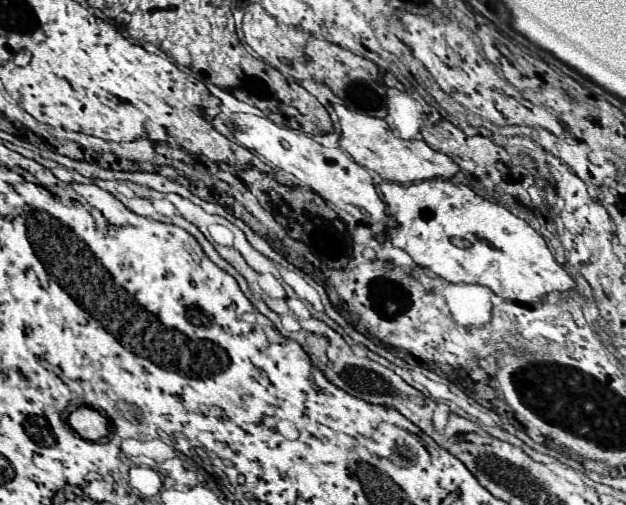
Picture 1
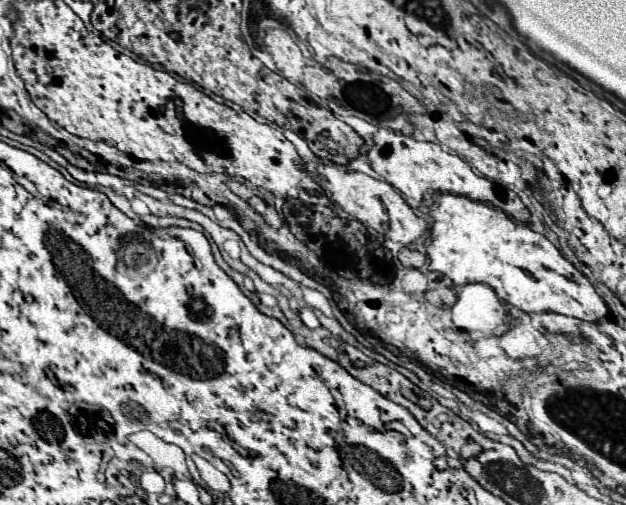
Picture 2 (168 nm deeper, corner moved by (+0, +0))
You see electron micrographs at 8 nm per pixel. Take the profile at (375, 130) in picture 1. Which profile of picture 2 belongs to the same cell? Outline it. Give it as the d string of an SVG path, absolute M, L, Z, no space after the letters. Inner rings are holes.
M379 128L373 138L373 146L369 146L365 156L367 156L369 166L385 182L389 182L391 186L395 186L399 192L403 192L407 198L411 198L415 202L421 202L423 194L429 194L429 192L461 194L471 200L481 200L481 202L493 204L495 208L513 216L517 222L527 222L529 212L515 192L501 188L487 178L477 176L465 160L441 150L441 146L435 142L419 142L401 132L393 132L389 128Z

